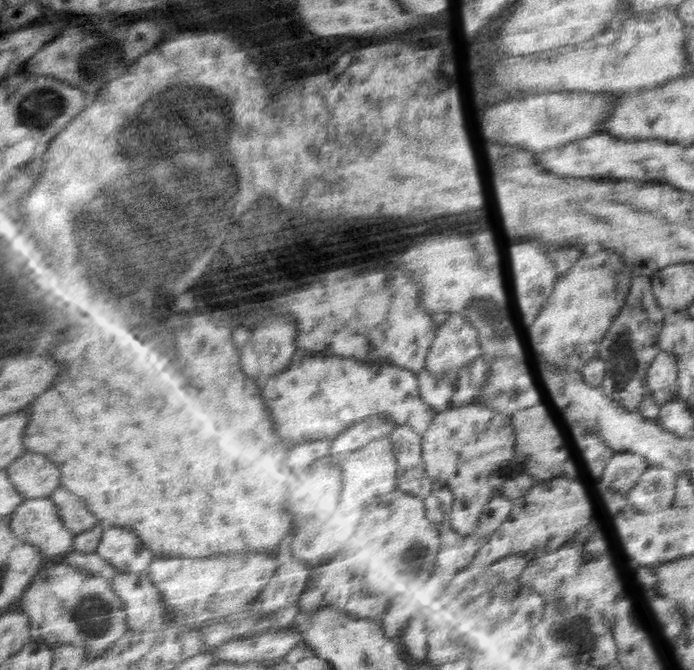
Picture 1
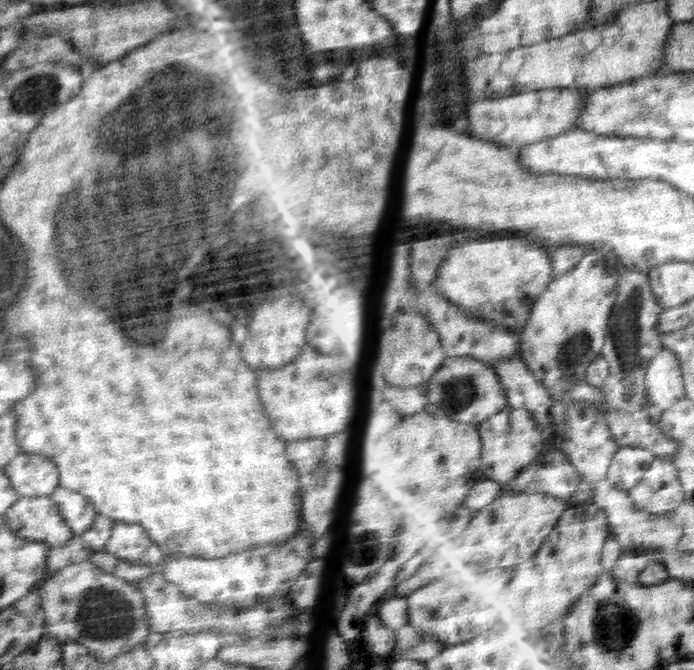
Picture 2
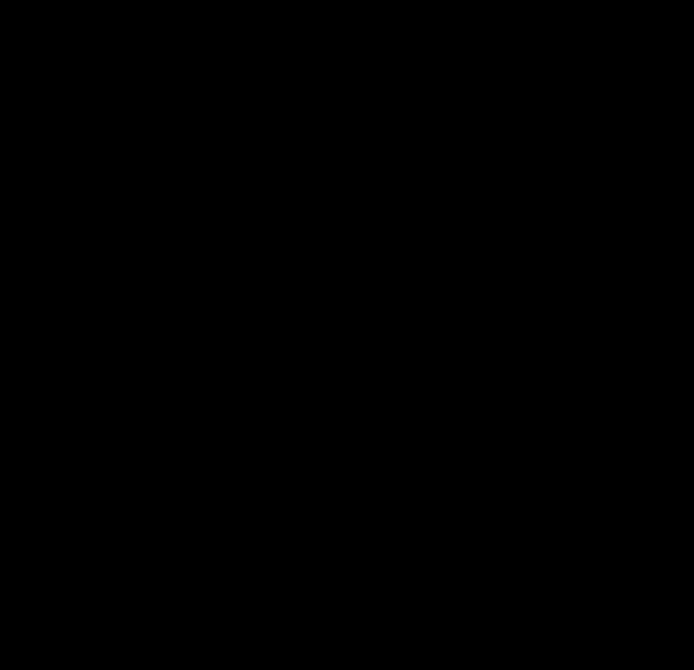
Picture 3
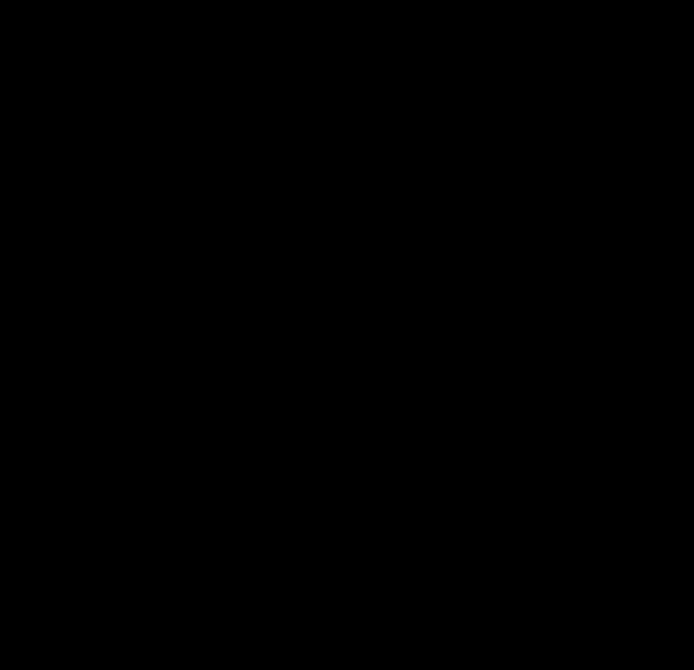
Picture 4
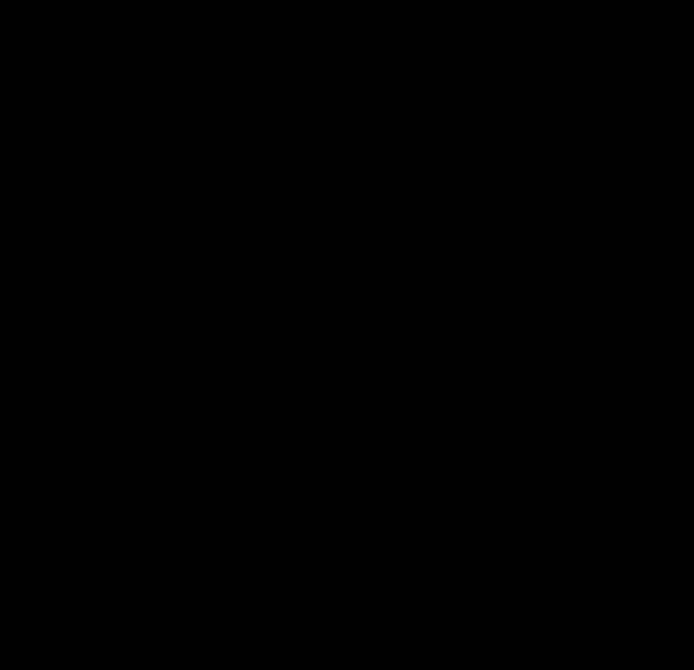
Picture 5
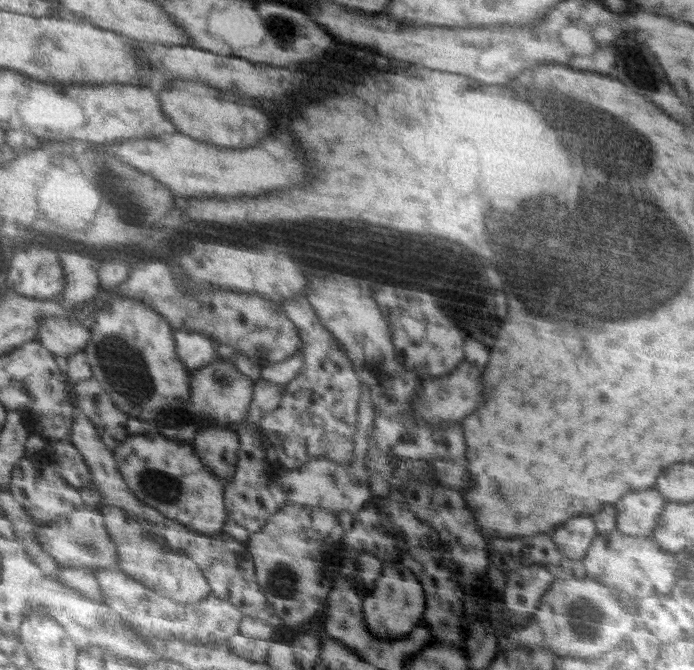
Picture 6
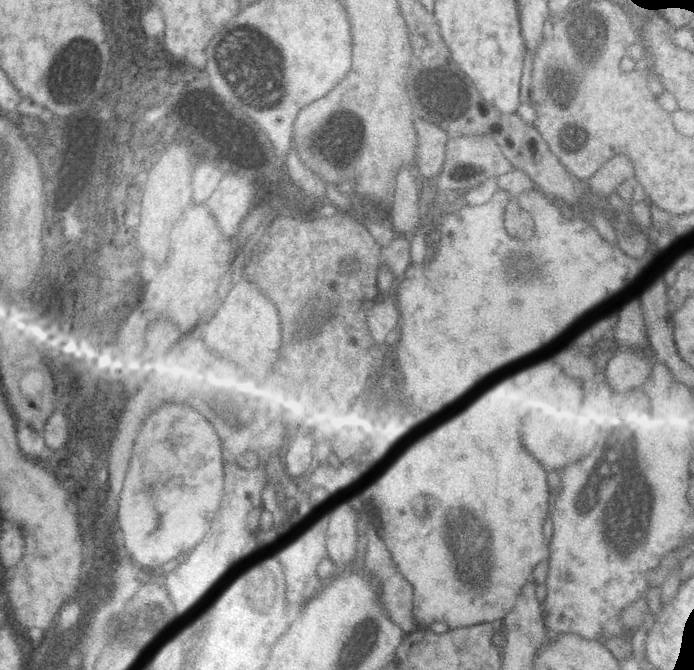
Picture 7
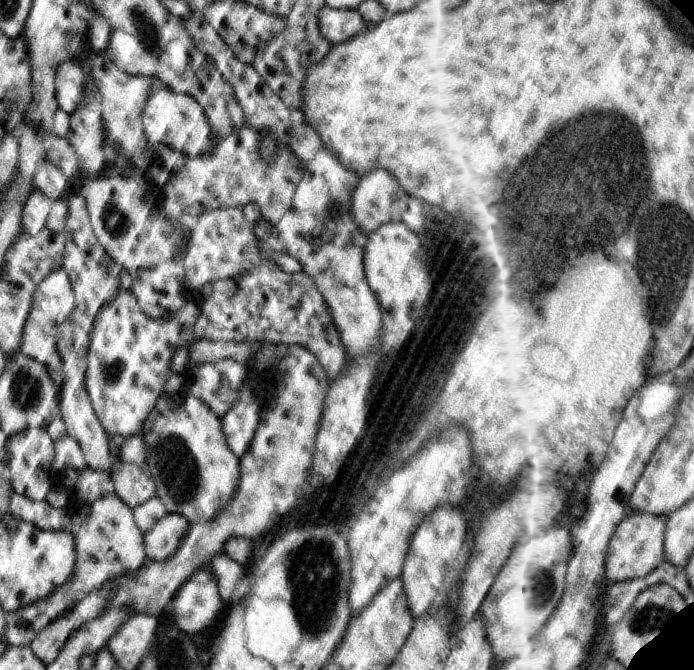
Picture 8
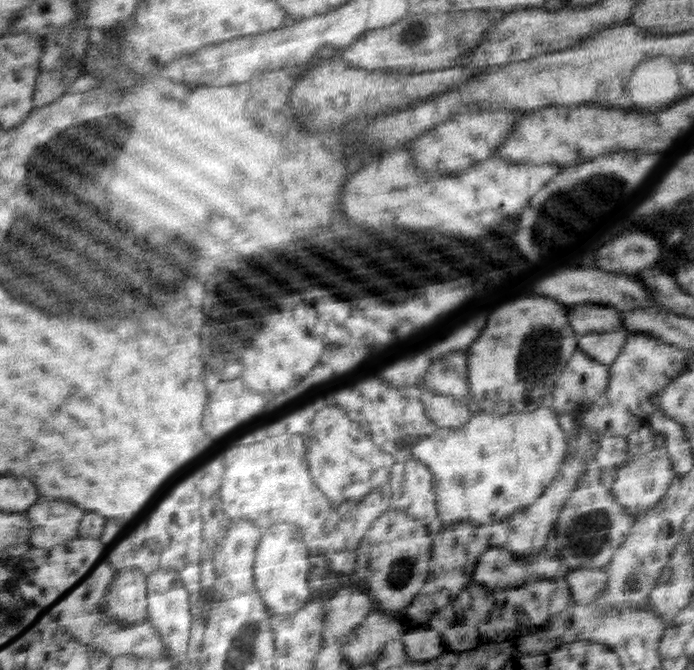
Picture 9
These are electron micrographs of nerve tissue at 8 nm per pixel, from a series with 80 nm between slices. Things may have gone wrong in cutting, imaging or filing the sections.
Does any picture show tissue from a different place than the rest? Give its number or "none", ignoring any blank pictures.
7

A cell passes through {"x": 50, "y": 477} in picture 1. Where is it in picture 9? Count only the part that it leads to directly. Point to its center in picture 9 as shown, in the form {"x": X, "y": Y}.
{"x": 13, "y": 495}

